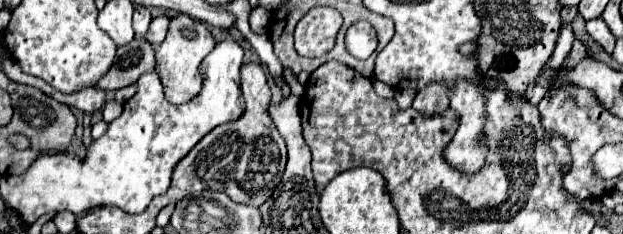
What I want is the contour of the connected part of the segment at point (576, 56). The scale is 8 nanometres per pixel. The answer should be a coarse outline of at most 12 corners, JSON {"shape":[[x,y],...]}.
{"shape":[[574,40],[560,70],[570,70],[586,58],[586,48]]}

